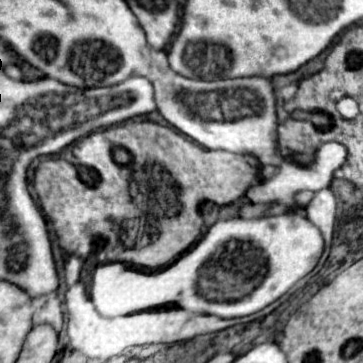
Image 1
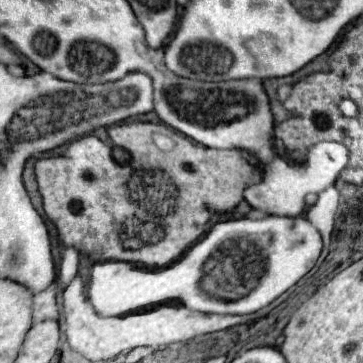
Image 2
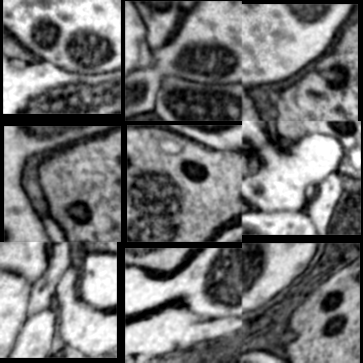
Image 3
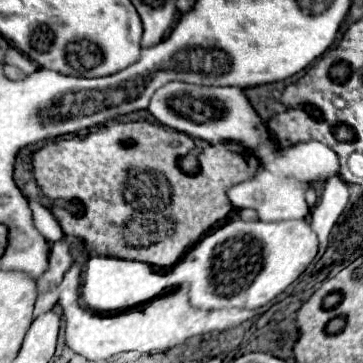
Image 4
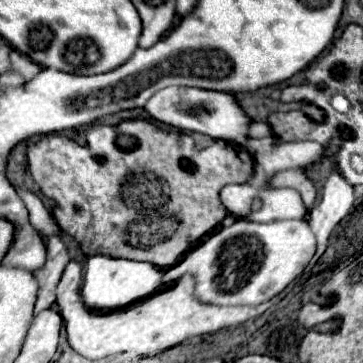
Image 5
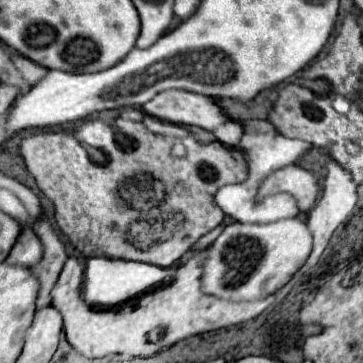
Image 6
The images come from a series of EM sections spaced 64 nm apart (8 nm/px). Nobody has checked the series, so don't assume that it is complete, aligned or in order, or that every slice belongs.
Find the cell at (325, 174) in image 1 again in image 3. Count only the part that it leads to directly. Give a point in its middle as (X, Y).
(281, 188)

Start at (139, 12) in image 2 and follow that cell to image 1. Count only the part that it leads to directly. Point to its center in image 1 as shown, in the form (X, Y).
(155, 8)

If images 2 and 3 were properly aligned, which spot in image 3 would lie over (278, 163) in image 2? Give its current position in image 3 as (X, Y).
(276, 156)

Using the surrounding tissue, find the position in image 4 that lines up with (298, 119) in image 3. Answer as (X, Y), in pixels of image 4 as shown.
(303, 115)

